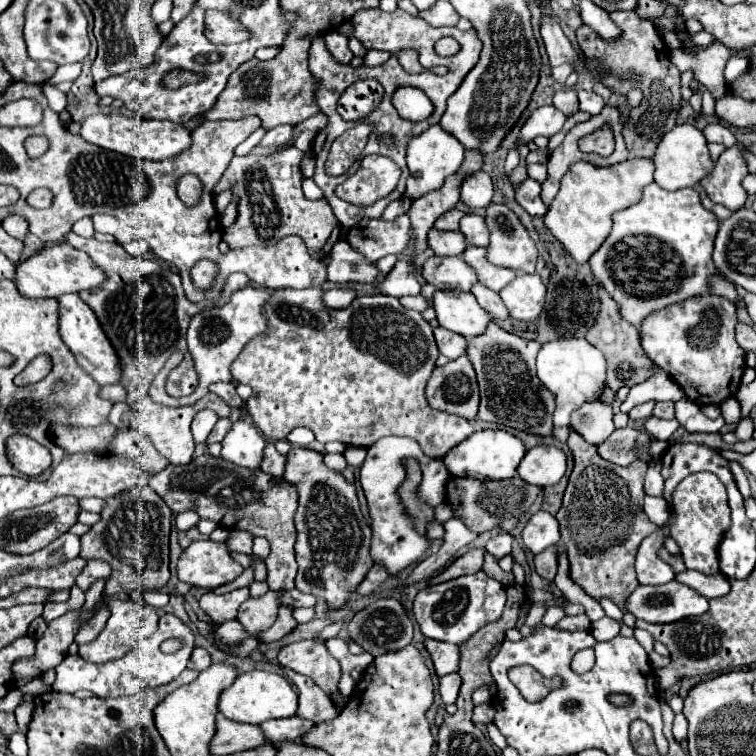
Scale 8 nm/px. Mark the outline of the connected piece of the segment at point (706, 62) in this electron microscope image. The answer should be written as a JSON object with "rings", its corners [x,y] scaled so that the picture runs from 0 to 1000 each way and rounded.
{"rings":[[[944,53],[918,74],[902,71],[899,66],[886,69],[886,79],[892,79],[892,87],[913,90],[918,95],[918,103],[937,116],[937,122],[944,127],[944,131],[955,130],[955,124],[960,124],[958,87],[963,77],[966,77],[966,66],[955,61],[955,56],[950,53]]]}

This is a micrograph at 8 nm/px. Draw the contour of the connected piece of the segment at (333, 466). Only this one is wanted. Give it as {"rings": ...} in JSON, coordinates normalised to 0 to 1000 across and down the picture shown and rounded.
{"rings":[[[431,601],[431,603],[429,603],[429,614],[431,614],[437,622],[452,624],[452,622],[458,619],[458,606],[455,606],[455,601]]]}

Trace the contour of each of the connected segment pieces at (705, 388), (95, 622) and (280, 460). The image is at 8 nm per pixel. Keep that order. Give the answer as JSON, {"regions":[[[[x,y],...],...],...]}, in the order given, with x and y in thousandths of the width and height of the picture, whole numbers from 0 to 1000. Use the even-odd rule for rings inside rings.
{"regions":[[[[910,394],[907,399],[894,399],[892,405],[881,405],[860,415],[860,421],[849,426],[849,460],[854,471],[868,484],[881,489],[892,500],[892,505],[902,511],[905,521],[923,537],[952,534],[974,521],[981,492],[987,487],[987,466],[971,447],[974,426],[974,405],[963,394]]],[[[138,802],[138,804],[132,804],[132,807],[124,812],[124,817],[119,817],[119,820],[116,820],[106,833],[103,833],[103,839],[101,839],[98,849],[101,849],[101,852],[114,852],[114,849],[124,847],[124,844],[135,836],[135,831],[140,828],[143,817],[146,817],[143,804],[140,804],[140,802]]],[[[357,585],[357,587],[352,590],[352,601],[349,601],[349,606],[347,606],[344,622],[352,624],[352,627],[357,627],[357,630],[362,630],[362,632],[373,632],[373,627],[376,627],[376,614],[378,614],[378,603],[368,601],[365,593],[362,593],[362,587]]]]}

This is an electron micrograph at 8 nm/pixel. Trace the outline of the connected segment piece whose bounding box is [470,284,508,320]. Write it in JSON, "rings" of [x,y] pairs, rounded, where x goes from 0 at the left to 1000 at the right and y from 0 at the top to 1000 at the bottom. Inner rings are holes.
{"rings":[[[627,376],[622,386],[630,392],[632,402],[635,402],[653,423],[667,423],[667,421],[672,421],[672,410],[669,410],[669,405],[664,402],[659,386],[653,386],[653,384],[648,384],[648,381],[638,378],[638,376]]]}

